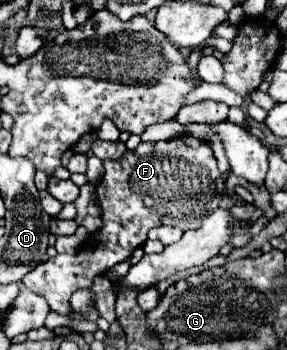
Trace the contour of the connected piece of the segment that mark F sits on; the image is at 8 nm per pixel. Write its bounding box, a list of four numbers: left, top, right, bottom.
[22,135,224,315]

